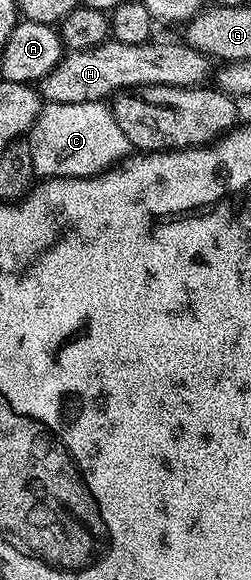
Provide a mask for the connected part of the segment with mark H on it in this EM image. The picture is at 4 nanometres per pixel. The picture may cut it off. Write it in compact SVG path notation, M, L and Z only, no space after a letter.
M151 40L144 44L124 44L109 41L91 50L71 50L63 53L56 68L44 76L40 83L40 93L47 103L56 104L88 104L89 102L106 102L115 96L138 90L142 86L184 86L191 88L203 85L210 74L212 59L200 53L196 48L186 45L185 41L158 42Z

